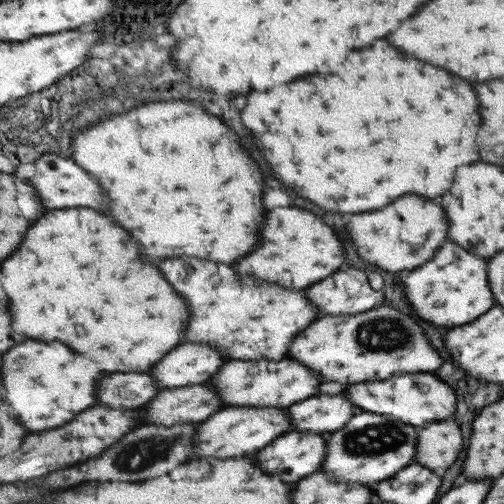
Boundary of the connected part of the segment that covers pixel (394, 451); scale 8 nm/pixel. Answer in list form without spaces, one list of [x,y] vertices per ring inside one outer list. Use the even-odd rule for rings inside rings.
[[[360,412],[344,428],[333,431],[326,439],[326,458],[321,471],[329,477],[347,483],[374,485],[396,476],[414,464],[418,446],[418,428],[392,417]]]

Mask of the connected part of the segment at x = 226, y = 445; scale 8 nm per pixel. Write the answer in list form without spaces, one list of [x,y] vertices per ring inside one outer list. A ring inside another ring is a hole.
[[[226,407],[197,424],[191,459],[223,460],[254,453],[268,446],[272,440],[295,431],[293,423],[288,421],[288,416],[287,410],[282,408]]]

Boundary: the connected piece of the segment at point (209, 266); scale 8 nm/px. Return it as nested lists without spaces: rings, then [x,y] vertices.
[[[174,258],[164,260],[160,264],[160,270],[164,272],[166,280],[188,300],[190,306],[190,324],[184,342],[206,343],[216,347],[226,355],[227,360],[260,360],[270,359],[279,361],[290,350],[294,338],[308,328],[312,322],[321,316],[316,305],[306,295],[306,289],[289,289],[276,283],[258,281],[252,275],[238,275],[234,266],[226,264],[214,264],[210,260],[200,258]]]

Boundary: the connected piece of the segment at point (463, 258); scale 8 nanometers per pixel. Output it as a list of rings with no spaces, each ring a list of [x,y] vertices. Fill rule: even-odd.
[[[446,240],[443,245],[438,248],[434,256],[418,268],[406,272],[406,278],[403,278],[402,284],[406,292],[405,296],[408,303],[414,308],[415,316],[420,316],[420,320],[428,320],[434,322],[436,326],[460,326],[466,322],[474,322],[478,316],[482,316],[484,312],[488,312],[494,306],[494,293],[488,286],[488,262],[484,257],[466,251],[460,245],[452,240]]]

